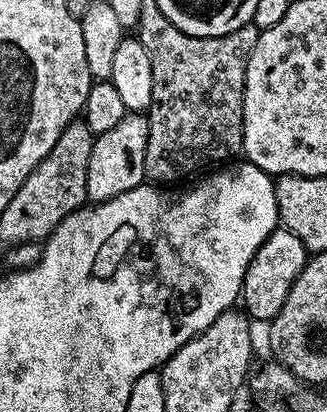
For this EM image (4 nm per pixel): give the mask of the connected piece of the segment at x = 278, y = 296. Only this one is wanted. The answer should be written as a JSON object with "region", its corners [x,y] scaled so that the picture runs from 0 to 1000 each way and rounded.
{"region":[[[850,551],[780,609],[780,629],[755,648],[755,667],[743,677],[743,697],[731,723],[746,757],[758,762],[777,782],[801,779],[820,784],[841,765],[853,765],[853,745],[865,745],[865,733],[878,728],[878,706],[914,677],[939,631],[939,607],[930,590],[887,556]]]}

